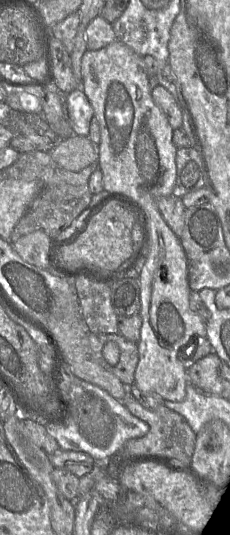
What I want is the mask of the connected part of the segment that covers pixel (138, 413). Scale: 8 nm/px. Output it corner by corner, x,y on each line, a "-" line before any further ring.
130,393
122,400
122,403
128,408
131,414
146,422
150,429
145,436
128,440
118,455
156,454
178,464
191,465
196,433
182,415
170,410
165,405
160,405
156,409
147,409

